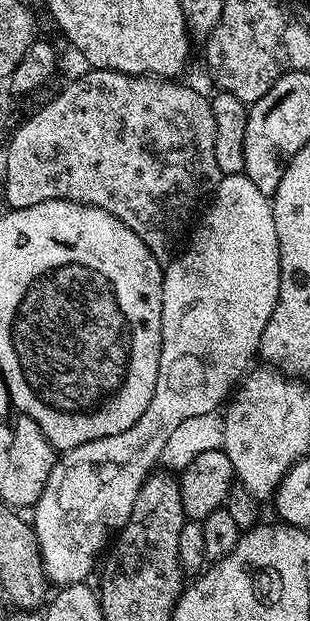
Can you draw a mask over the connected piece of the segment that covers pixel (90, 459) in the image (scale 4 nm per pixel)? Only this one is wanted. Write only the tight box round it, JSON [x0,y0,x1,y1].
[31,173,279,588]

